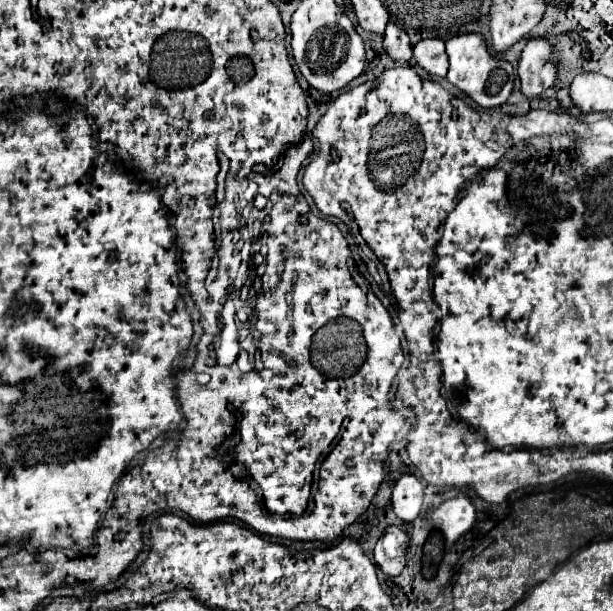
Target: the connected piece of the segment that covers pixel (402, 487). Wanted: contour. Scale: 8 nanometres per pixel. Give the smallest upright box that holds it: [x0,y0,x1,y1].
[392,475,424,523]

